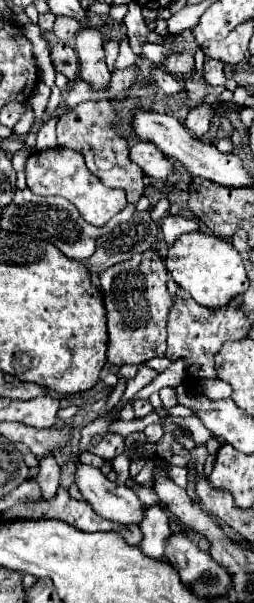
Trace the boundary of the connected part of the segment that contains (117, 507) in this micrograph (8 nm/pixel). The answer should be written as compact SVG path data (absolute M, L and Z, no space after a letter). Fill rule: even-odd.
M77 465L75 485L97 515L117 523L139 523L145 505L125 483L111 483L97 467Z

